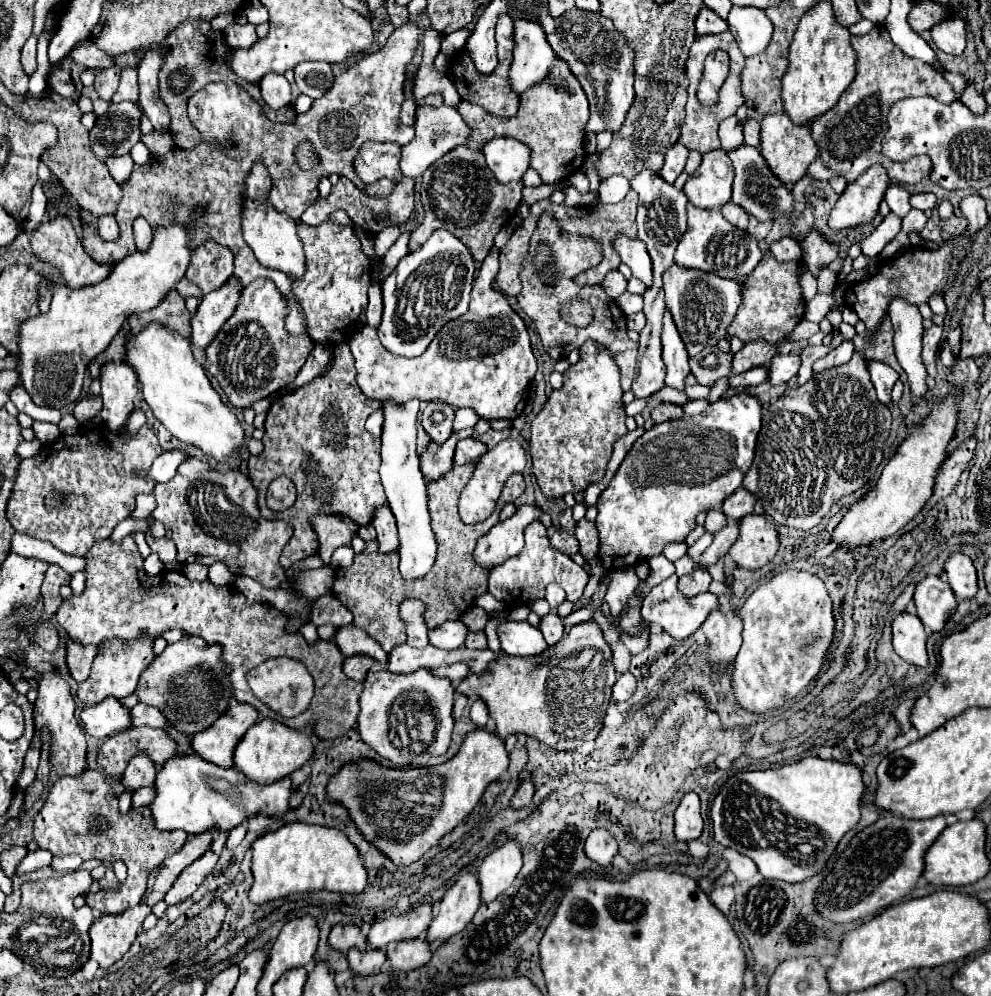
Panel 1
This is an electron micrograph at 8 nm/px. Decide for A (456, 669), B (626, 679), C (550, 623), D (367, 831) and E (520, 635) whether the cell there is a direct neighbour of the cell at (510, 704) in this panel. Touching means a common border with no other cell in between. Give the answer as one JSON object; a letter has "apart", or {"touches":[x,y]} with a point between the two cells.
{"A":{"touches":[463,680]},"B":{"touches":[615,681]},"C":{"touches":[558,641]},"D":{"touches":[499,736]},"E":{"touches":[527,656]}}

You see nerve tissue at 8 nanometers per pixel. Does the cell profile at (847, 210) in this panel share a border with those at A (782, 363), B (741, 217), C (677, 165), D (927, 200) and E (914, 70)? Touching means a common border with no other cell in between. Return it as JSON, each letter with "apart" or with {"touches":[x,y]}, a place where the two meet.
{"A":"apart","B":"apart","C":"apart","D":"apart","E":{"touches":[870,167]}}

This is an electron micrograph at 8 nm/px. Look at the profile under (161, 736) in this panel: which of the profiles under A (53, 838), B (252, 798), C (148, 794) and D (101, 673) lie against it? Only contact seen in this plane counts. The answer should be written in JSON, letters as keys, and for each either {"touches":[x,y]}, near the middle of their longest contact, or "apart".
{"A":{"touches":[104,774]},"B":{"touches":[170,759]},"C":"apart","D":"apart"}

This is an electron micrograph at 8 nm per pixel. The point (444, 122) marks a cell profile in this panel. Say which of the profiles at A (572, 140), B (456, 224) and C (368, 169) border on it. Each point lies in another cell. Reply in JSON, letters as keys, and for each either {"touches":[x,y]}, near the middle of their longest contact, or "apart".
{"A":{"touches":[464,122]},"B":{"touches":[441,156]},"C":{"touches":[399,162]}}

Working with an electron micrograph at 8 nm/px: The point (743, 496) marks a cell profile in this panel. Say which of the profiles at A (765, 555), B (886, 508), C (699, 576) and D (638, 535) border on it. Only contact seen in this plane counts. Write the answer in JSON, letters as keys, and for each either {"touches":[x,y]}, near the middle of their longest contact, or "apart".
{"A":{"touches":[746,515]},"B":"apart","C":"apart","D":{"touches":[729,495]}}

